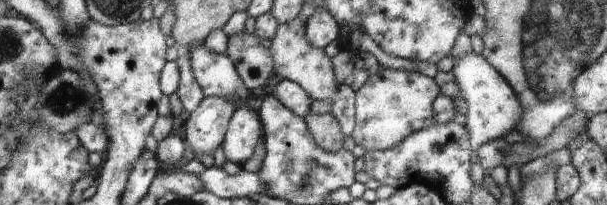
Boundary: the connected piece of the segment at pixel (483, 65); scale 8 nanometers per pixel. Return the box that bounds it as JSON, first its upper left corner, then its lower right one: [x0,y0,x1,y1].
[452,52,523,151]

